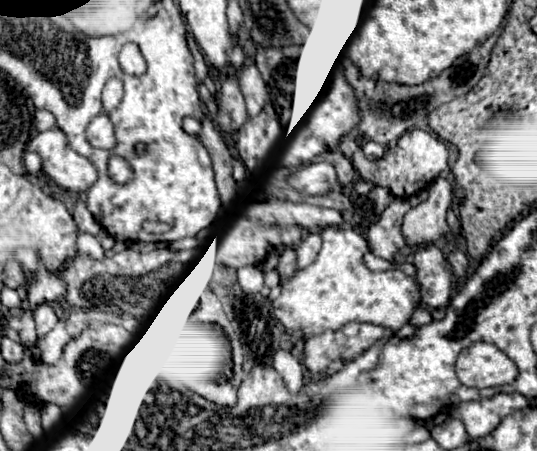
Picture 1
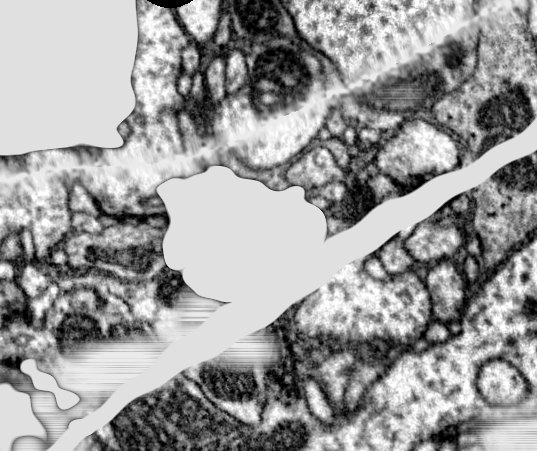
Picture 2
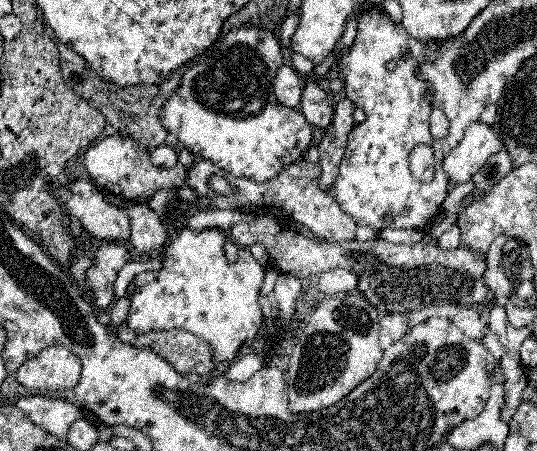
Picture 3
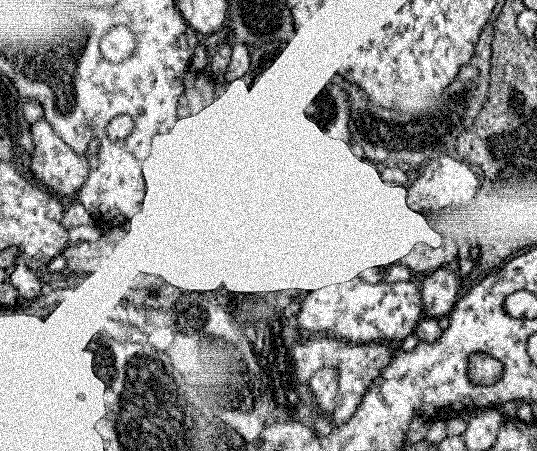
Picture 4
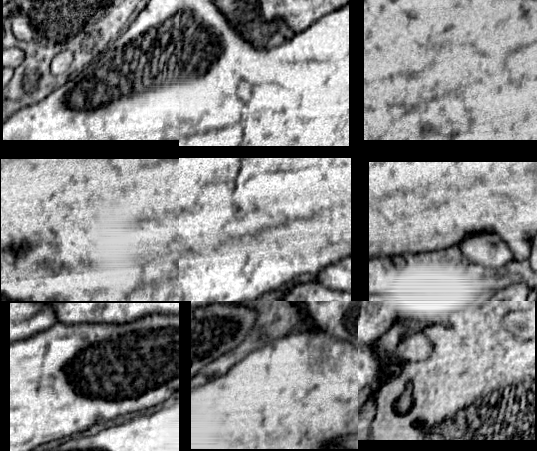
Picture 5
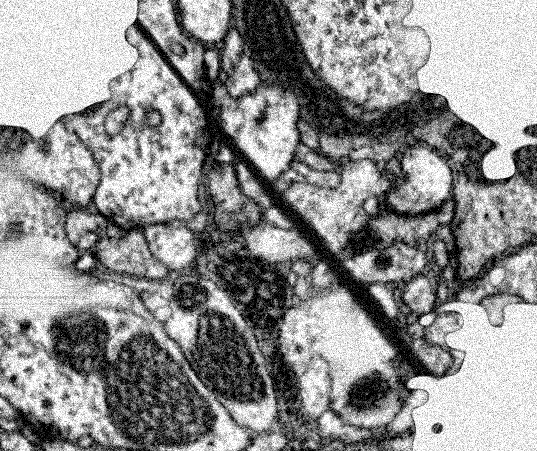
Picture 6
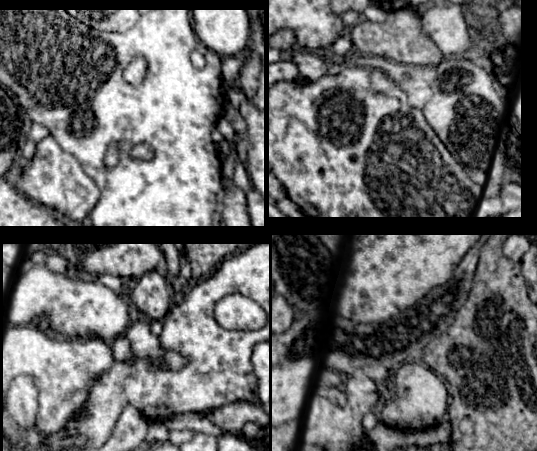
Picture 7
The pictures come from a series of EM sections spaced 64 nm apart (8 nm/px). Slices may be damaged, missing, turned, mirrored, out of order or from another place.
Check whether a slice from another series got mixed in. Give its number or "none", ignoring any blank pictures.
5

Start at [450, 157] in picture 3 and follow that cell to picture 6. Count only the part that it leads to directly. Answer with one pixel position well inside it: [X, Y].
[52, 159]

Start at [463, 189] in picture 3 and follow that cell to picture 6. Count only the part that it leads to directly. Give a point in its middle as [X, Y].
[79, 222]

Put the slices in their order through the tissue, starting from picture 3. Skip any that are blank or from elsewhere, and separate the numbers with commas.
3, 1, 2, 4, 7, 6

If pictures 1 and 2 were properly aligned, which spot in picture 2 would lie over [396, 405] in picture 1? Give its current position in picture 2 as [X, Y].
[423, 427]

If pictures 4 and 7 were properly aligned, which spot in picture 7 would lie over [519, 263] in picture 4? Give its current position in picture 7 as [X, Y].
[229, 266]

